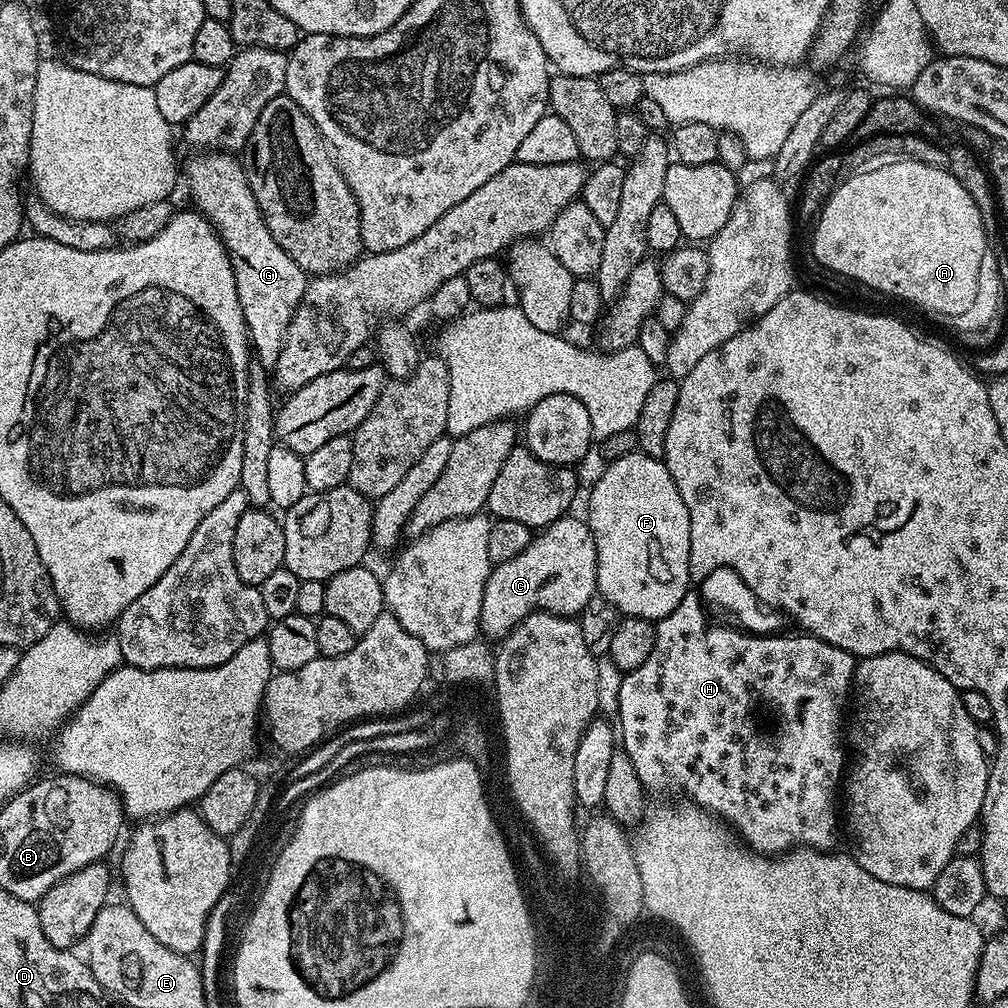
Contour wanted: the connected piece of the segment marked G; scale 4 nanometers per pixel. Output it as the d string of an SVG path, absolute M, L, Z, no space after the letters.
M204 150L196 154L188 164L188 192L196 203L193 204L195 211L202 213L212 223L212 227L223 240L228 255L232 257L238 302L242 306L244 320L248 323L248 339L255 359L261 368L275 369L278 354L282 350L285 338L288 337L288 323L292 321L292 315L295 314L308 288L309 277L298 266L298 262L294 262L294 258L290 258L290 254L286 254L286 250L282 250L282 246L274 242L274 234L270 234L262 218L262 210L250 190L244 165L233 153Z

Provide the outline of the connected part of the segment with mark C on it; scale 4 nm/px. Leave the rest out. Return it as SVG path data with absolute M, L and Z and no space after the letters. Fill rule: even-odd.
M572 515L559 516L553 524L533 535L530 546L526 546L522 554L510 558L510 562L502 562L493 567L488 575L486 590L482 594L480 632L483 635L496 636L495 638L509 636L514 626L521 624L531 612L552 612L556 616L579 617L583 608L597 595L598 550L594 546L594 534L587 519L580 517L579 520Z

